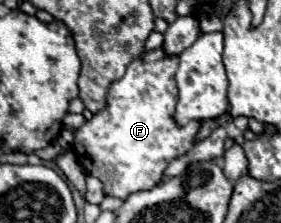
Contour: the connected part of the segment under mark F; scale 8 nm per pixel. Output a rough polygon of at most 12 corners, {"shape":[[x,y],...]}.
{"shape":[[144,50],[72,150],[106,196],[160,184],[192,148],[176,54]]}

